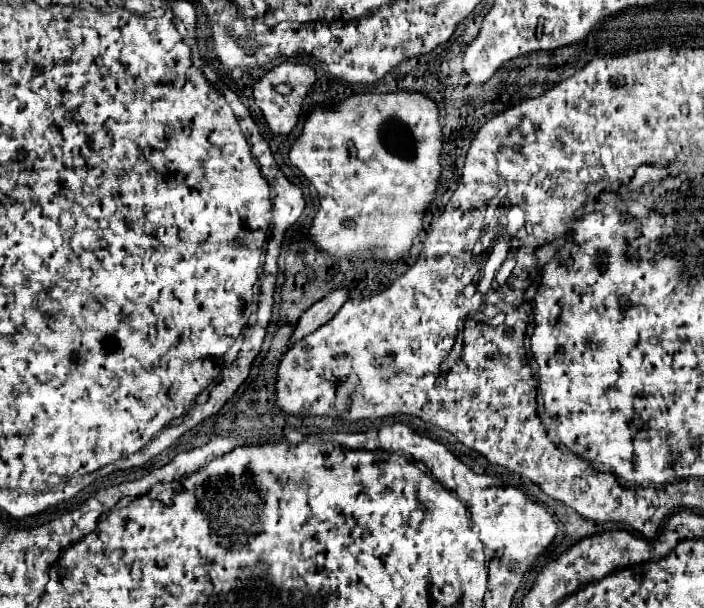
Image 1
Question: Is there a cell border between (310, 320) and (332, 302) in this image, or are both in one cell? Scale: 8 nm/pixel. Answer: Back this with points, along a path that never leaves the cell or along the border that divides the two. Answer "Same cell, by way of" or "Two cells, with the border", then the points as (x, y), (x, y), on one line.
Same cell, by way of (319, 315)

